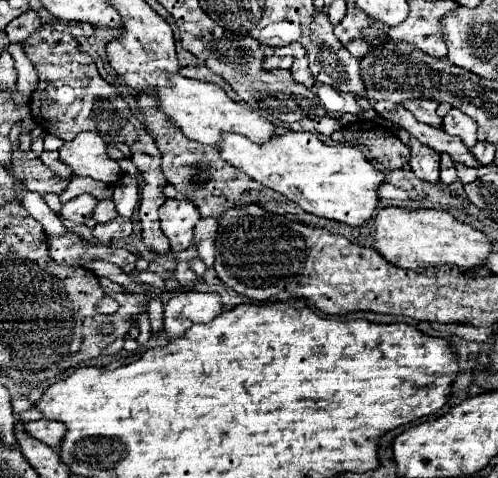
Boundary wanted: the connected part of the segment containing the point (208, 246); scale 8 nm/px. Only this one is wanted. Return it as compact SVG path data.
M212 239L200 241L198 243L198 255L200 255L200 259L204 259L204 263L208 267L212 267L214 265L214 241Z

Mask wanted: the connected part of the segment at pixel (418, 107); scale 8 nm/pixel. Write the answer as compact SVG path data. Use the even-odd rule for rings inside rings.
M412 99L412 101L404 101L402 103L418 121L422 123L428 123L436 129L442 127L442 119L436 115L436 107L438 103L432 101L432 99Z

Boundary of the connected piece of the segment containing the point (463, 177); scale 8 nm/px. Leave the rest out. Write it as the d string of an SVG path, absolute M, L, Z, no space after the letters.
M460 163L455 164L457 176L461 183L472 183L478 178L477 170L471 167L464 167L464 165Z

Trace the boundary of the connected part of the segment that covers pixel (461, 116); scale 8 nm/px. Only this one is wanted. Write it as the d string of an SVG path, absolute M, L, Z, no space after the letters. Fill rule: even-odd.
M452 108L443 118L444 131L449 135L460 137L468 149L478 143L477 128L477 123L472 118L456 108Z

